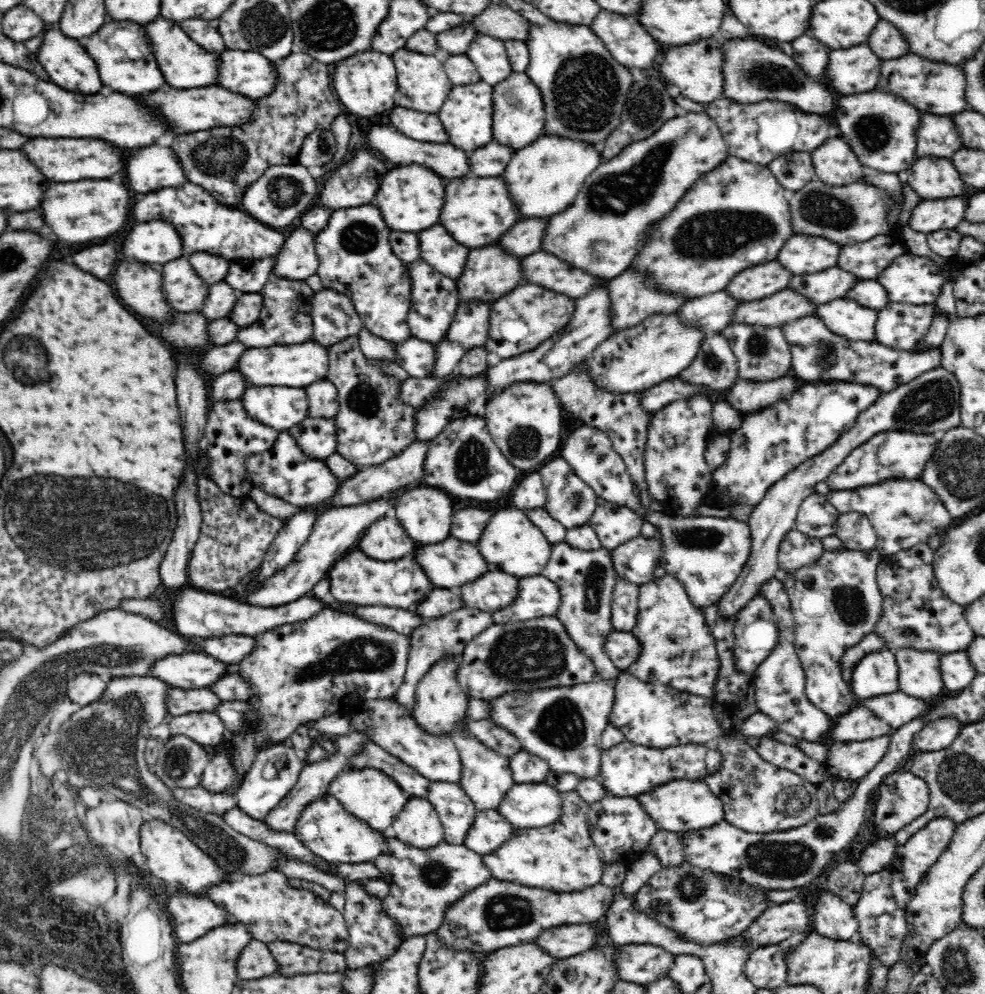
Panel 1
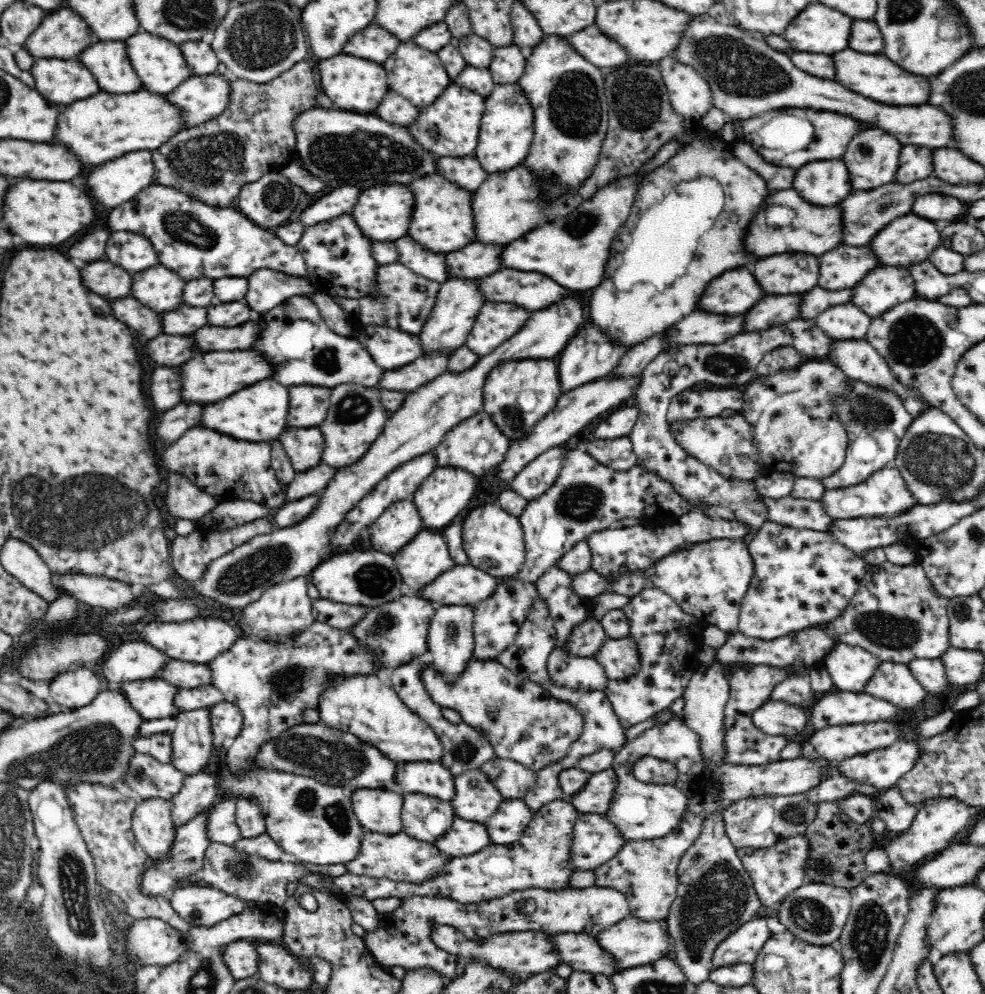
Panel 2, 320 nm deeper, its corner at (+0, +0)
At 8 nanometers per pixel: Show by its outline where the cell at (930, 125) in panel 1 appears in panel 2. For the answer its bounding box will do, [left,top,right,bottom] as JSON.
[896,145,933,184]

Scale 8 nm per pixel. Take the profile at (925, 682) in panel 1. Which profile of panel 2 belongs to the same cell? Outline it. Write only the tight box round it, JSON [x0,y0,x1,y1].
[864,661,927,708]

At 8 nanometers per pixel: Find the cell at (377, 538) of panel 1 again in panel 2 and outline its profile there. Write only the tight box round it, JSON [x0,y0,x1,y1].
[371,497,424,555]

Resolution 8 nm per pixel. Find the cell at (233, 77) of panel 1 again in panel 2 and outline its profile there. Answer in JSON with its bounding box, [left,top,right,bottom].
[168,73,230,129]

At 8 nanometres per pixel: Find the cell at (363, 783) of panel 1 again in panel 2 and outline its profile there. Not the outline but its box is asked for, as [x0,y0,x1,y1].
[352,788,403,835]

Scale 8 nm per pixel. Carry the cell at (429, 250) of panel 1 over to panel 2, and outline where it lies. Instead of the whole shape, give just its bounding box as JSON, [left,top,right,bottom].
[393,238,448,283]

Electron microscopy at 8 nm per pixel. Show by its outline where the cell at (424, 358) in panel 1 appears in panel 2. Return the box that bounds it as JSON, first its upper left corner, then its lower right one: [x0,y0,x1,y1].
[352,325,422,371]

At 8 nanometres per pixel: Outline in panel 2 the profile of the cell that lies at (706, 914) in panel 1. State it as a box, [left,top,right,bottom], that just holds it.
[595,917,672,971]

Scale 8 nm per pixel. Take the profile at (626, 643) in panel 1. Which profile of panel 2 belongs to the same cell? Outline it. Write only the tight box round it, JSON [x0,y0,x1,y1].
[564,618,606,658]

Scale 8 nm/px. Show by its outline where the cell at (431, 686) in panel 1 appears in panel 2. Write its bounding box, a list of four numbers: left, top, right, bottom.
[427,604,474,677]

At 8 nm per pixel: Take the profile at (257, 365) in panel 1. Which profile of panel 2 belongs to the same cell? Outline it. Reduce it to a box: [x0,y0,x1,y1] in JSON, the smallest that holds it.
[182,349,272,402]

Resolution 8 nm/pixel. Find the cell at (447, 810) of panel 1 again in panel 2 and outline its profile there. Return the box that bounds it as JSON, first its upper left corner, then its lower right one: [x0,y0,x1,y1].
[394,761,454,800]

